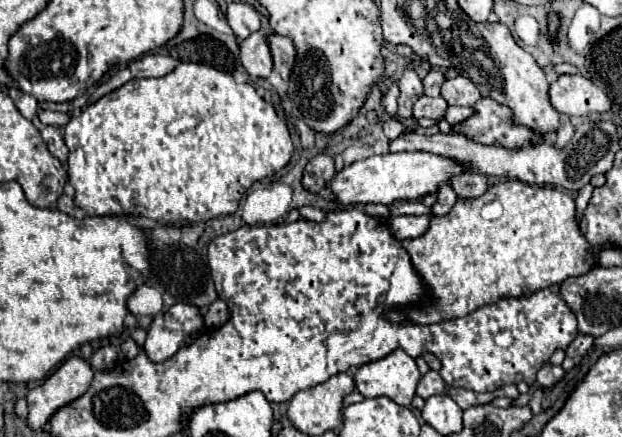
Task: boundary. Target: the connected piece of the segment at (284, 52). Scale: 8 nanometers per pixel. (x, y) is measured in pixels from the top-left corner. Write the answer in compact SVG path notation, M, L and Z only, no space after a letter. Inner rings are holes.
M269 34L267 36L271 58L273 58L273 70L281 74L283 80L289 80L289 72L293 68L293 42L285 36L279 34Z

